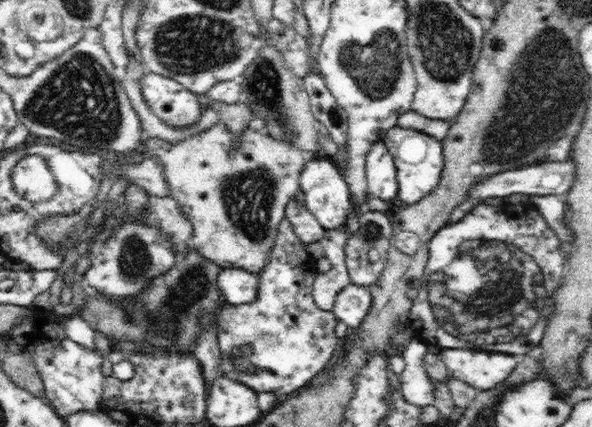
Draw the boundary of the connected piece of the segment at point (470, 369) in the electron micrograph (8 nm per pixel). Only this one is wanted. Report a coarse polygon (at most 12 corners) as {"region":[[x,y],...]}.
{"region":[[440,348],[450,375],[478,391],[518,364],[507,354]]}

